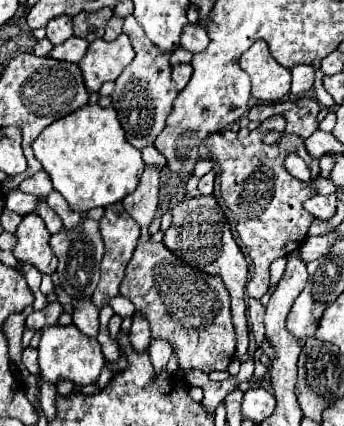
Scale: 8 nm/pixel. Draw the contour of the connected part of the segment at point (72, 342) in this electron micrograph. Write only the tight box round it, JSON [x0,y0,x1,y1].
[37,324,105,386]

